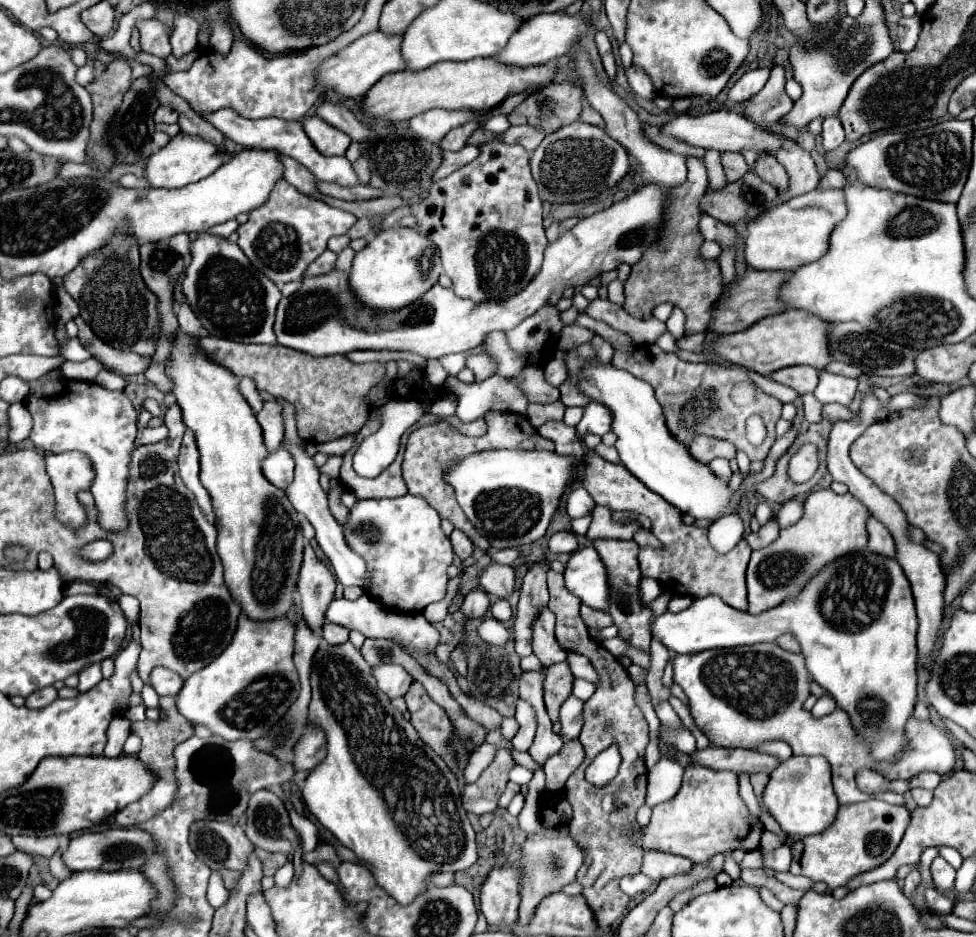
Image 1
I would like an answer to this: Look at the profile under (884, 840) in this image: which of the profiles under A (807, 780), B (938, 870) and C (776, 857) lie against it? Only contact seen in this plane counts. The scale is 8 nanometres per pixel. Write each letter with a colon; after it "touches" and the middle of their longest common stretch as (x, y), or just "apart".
A: touches (821, 831)
B: apart
C: touches (790, 856)

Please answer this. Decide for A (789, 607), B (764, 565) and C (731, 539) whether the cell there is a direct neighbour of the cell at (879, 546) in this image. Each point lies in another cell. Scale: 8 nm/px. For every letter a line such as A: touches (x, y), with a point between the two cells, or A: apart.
A: touches (879, 553)
B: touches (867, 530)
C: apart

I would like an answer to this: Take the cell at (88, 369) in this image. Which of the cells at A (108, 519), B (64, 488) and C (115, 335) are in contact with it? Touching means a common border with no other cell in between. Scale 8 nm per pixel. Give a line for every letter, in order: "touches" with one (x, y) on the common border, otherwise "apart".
A: touches (77, 380)
B: apart
C: apart

